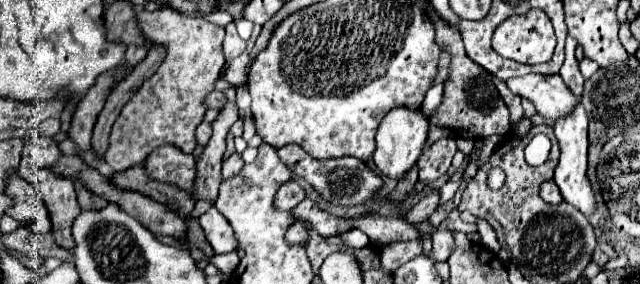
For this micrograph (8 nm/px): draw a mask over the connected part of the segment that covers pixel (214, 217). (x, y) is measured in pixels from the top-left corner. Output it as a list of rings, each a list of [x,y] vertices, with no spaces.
[[[212,207],[204,215],[200,215],[198,223],[204,229],[204,235],[216,253],[230,253],[238,247],[232,227],[228,225],[224,215],[216,207]]]

